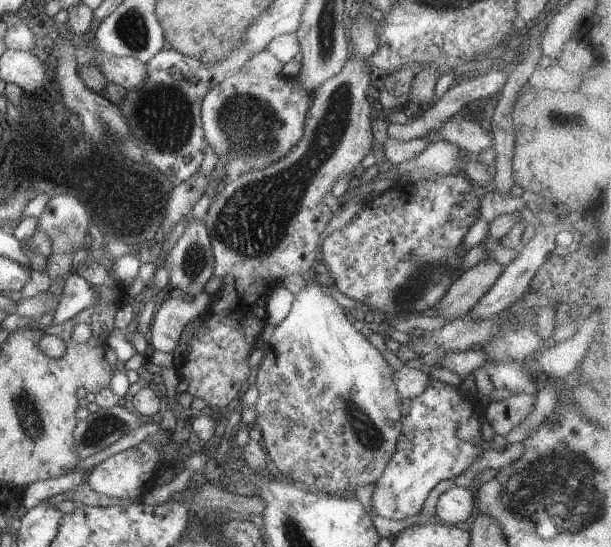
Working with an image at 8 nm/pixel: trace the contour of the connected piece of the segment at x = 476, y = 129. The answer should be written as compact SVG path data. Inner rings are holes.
M461 112L444 121L439 128L431 131L425 138L430 142L449 141L474 156L494 146L491 130L483 128L479 121L462 118Z

